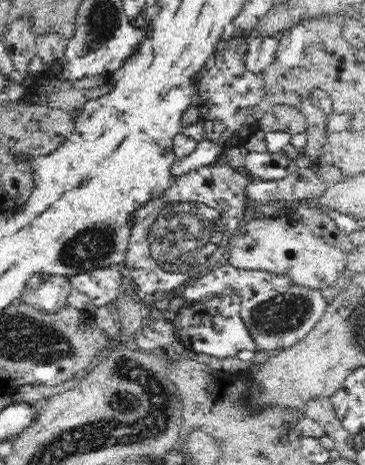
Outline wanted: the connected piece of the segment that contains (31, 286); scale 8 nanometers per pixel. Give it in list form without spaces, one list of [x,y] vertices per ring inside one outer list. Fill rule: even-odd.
[[[37,274],[31,276],[20,300],[21,303],[31,305],[41,311],[54,313],[68,303],[67,298],[71,289],[69,277]]]

